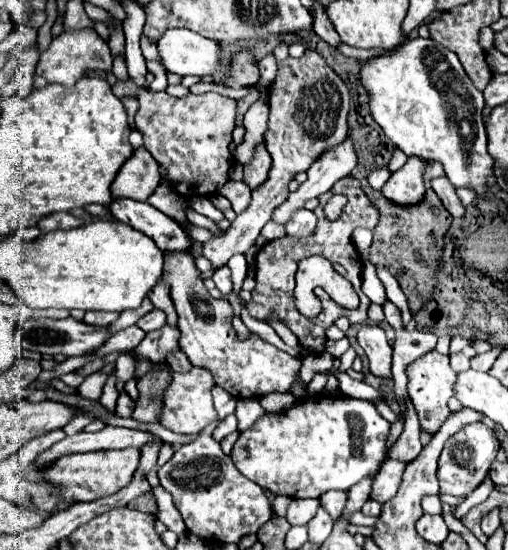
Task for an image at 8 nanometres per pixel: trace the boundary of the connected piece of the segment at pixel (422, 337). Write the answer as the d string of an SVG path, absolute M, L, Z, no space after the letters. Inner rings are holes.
M384 302L384 314L388 324L394 328L396 332L396 340L394 340L394 358L392 358L392 374L394 374L394 392L396 392L396 402L400 406L400 414L398 420L390 424L390 432L388 432L388 450L386 450L386 458L390 448L396 444L396 440L400 438L402 430L404 430L404 416L406 416L406 396L408 396L408 366L424 356L426 352L434 350L438 338L436 334L430 332L408 332L402 324L400 318L400 310L392 304L392 302Z

